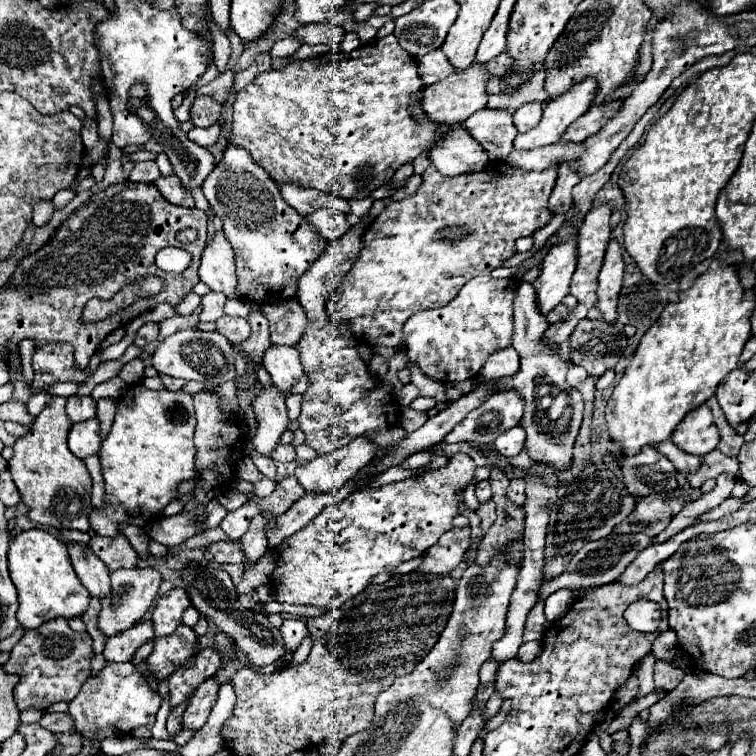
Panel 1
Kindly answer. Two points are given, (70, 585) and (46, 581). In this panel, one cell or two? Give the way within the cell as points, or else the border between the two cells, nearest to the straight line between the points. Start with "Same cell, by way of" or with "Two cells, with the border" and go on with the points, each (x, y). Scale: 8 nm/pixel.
Same cell, by way of (58, 580)

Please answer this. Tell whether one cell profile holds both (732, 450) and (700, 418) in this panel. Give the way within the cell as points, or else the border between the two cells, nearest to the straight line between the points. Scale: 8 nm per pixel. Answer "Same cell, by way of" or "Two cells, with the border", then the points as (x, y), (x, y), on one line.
Two cells, with the border (706, 403), (710, 407), (710, 410), (712, 411), (716, 426), (719, 430), (720, 441), (717, 449)

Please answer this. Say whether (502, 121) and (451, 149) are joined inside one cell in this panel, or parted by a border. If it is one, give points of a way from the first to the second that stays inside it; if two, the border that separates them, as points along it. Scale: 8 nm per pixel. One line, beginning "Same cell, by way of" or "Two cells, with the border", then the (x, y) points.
Two cells, with the border (463, 125), (468, 129), (469, 135), (472, 135), (473, 139), (476, 139), (477, 143), (480, 143), (481, 147), (484, 148), (489, 156), (489, 161)

